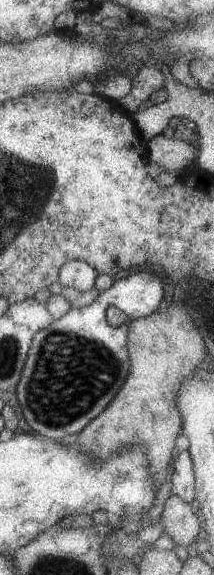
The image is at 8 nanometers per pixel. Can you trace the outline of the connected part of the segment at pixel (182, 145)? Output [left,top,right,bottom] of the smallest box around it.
[145,132,196,174]

